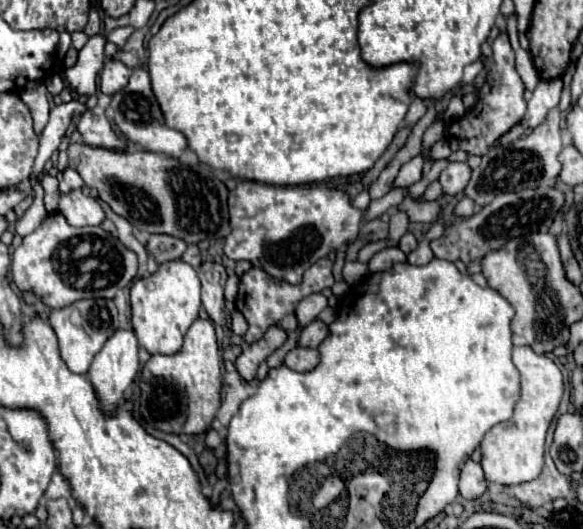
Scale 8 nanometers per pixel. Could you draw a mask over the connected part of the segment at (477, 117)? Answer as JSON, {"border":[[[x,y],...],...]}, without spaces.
{"border":[[[499,33],[499,37],[491,45],[493,55],[483,59],[483,65],[487,67],[487,79],[479,91],[479,101],[473,111],[465,113],[457,121],[453,121],[447,127],[447,141],[451,151],[467,151],[467,155],[479,155],[483,157],[489,149],[499,145],[499,139],[509,133],[517,123],[521,123],[527,101],[525,101],[525,85],[515,69],[515,51],[509,43],[507,33]]]}

